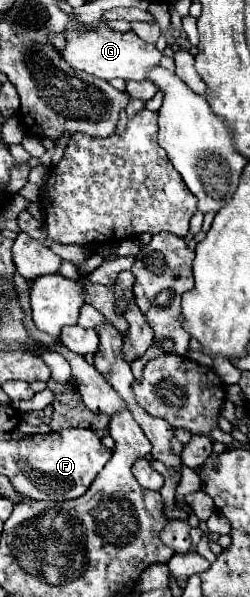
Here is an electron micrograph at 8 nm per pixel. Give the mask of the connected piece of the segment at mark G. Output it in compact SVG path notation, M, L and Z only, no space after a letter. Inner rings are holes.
M94 21L94 23L84 23L78 27L78 31L70 31L66 35L66 47L64 51L60 51L60 55L64 57L64 61L74 67L74 69L80 69L80 71L86 71L94 77L100 77L100 79L114 79L114 77L120 77L124 81L142 81L142 79L148 79L148 69L156 67L160 63L160 51L142 41L132 29L122 33L122 31L114 31L108 27L106 21Z

